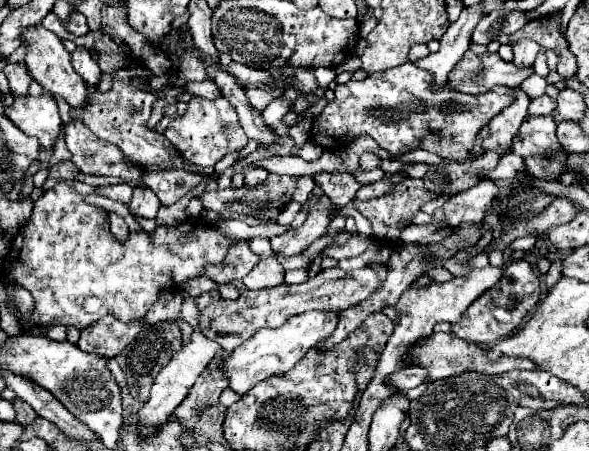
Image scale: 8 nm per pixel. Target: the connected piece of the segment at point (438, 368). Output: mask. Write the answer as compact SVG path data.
M434 333L428 339L422 339L420 343L416 343L410 351L410 361L412 365L422 365L428 369L428 379L426 381L438 381L438 379L446 379L446 377L454 377L466 371L480 371L486 375L498 375L504 371L512 371L512 369L528 369L528 371L536 371L536 363L530 363L530 359L516 359L516 357L500 357L498 361L490 361L488 355L484 355L484 349L478 343L468 343L466 339L460 339L452 333Z

